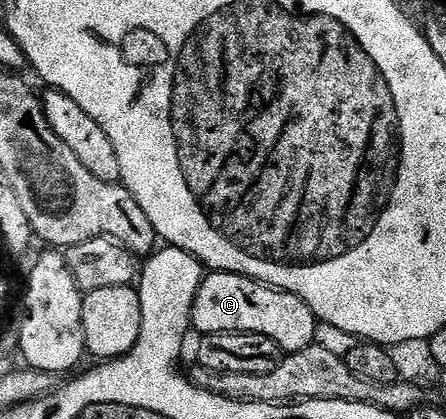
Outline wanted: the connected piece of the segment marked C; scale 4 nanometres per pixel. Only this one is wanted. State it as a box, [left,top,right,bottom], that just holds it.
[190,272,319,354]

